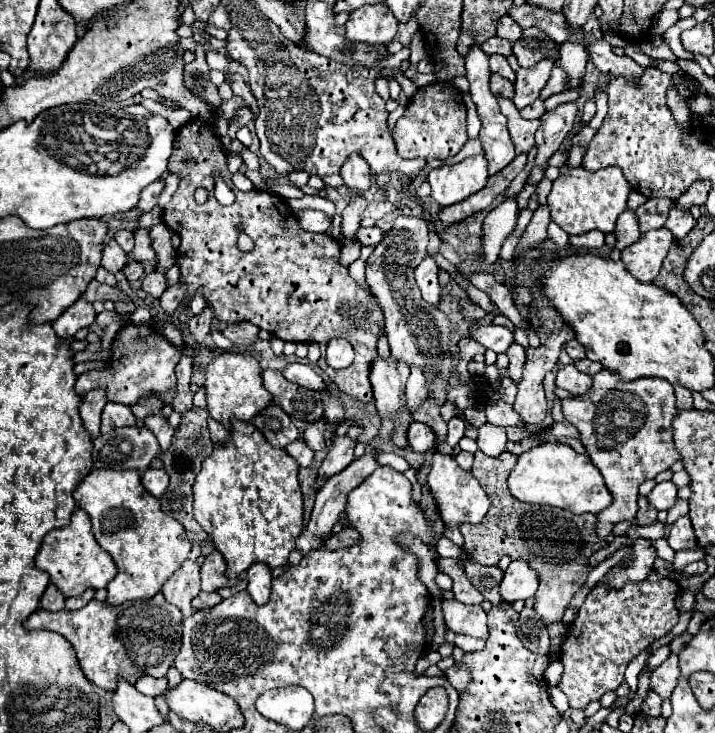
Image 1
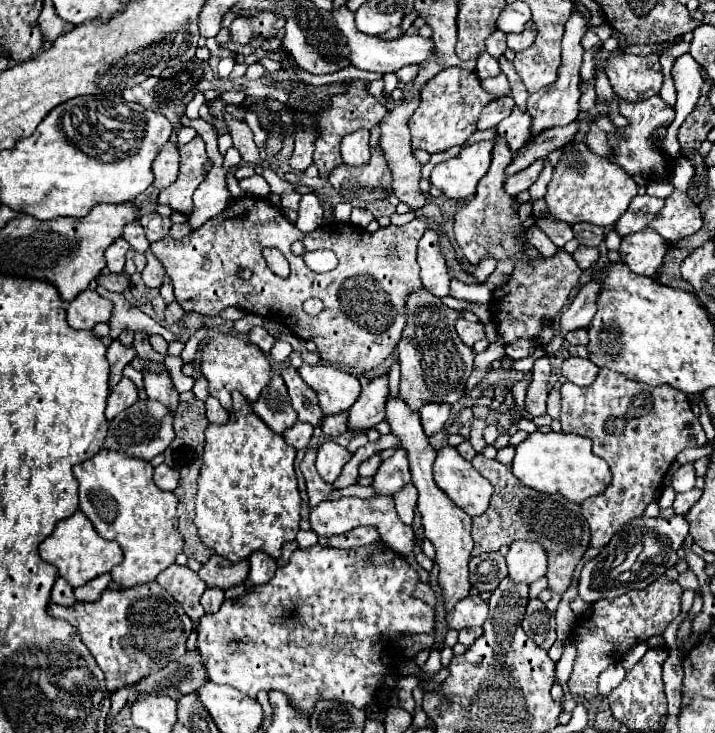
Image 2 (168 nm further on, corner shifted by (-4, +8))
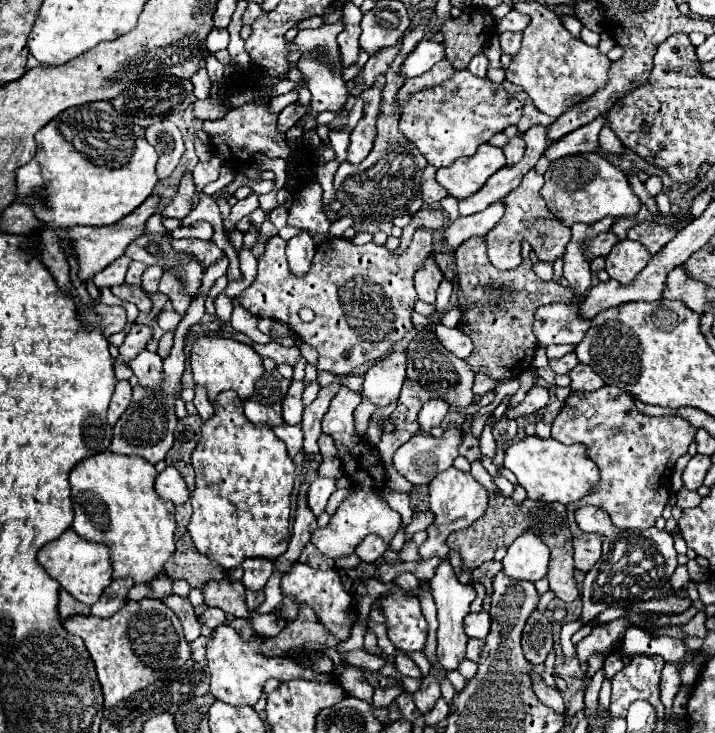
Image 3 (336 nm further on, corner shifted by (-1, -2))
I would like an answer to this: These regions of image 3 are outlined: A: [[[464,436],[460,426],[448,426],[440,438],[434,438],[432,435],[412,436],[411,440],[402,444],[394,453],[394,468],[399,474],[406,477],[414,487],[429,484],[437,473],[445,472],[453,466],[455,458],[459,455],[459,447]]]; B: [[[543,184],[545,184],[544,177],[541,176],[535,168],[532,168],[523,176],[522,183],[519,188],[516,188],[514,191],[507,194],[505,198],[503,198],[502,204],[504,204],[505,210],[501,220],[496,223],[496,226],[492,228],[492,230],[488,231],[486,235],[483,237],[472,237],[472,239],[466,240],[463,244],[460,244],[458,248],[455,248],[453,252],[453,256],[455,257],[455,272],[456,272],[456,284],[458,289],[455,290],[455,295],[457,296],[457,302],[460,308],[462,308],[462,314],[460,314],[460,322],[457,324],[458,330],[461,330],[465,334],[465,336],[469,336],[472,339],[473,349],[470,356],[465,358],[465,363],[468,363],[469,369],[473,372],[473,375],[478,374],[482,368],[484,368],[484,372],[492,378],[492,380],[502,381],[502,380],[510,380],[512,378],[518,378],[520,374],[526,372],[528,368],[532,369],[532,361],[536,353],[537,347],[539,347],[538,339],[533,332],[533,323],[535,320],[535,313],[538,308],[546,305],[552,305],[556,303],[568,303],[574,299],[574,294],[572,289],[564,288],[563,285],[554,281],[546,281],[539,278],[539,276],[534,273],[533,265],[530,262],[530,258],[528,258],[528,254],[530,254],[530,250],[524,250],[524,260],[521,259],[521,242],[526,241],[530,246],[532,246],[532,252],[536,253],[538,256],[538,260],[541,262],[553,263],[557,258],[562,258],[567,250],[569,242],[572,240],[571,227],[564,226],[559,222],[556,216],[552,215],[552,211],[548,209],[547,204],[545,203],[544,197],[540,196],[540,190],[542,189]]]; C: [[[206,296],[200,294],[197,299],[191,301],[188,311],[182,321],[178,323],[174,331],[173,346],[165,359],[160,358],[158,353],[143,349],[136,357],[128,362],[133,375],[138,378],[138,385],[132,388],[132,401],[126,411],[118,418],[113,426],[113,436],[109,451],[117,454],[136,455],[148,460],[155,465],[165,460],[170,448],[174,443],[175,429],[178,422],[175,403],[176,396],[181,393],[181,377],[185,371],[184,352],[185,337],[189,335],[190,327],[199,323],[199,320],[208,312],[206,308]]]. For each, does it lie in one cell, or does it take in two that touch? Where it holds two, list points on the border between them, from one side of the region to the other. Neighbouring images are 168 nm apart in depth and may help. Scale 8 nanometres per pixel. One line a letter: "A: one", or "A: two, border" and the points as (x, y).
A: one
B: two, border (483, 237), (486, 254), (489, 261), (495, 267), (500, 269), (513, 268), (521, 259)
C: two, border (163, 359), (161, 379), (157, 385), (149, 387), (138, 383)

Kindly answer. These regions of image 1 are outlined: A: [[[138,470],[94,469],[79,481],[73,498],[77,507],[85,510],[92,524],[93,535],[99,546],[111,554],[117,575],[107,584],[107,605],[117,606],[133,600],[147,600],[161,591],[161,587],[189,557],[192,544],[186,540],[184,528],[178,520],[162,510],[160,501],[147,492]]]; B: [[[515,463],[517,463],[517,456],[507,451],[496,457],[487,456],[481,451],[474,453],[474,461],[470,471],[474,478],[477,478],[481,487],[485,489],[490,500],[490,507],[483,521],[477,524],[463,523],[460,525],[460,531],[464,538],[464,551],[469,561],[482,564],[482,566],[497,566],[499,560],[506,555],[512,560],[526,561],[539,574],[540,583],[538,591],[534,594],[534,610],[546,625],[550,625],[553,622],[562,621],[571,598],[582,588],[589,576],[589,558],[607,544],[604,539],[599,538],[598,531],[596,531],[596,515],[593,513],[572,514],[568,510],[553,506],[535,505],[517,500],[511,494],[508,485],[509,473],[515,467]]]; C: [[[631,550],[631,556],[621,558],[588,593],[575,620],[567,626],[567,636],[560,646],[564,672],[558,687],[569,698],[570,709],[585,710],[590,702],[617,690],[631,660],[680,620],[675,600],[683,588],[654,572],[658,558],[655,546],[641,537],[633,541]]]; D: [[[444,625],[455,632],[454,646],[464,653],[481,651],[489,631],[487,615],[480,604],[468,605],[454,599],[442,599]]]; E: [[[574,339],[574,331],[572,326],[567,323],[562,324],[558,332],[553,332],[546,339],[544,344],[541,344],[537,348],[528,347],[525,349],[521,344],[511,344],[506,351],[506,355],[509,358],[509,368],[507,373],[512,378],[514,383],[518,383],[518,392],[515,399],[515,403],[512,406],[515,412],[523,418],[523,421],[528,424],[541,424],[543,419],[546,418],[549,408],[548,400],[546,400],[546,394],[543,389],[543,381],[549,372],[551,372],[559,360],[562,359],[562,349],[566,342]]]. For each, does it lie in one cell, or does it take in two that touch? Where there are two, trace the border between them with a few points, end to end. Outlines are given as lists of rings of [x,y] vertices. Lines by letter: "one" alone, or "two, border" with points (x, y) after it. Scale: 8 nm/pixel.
A: one
B: one
C: two, border (653, 571), (640, 581), (628, 580), (620, 588), (616, 589), (599, 584)
D: two, border (456, 635), (471, 635), (484, 641)
E: two, border (526, 349), (526, 360), (518, 382)

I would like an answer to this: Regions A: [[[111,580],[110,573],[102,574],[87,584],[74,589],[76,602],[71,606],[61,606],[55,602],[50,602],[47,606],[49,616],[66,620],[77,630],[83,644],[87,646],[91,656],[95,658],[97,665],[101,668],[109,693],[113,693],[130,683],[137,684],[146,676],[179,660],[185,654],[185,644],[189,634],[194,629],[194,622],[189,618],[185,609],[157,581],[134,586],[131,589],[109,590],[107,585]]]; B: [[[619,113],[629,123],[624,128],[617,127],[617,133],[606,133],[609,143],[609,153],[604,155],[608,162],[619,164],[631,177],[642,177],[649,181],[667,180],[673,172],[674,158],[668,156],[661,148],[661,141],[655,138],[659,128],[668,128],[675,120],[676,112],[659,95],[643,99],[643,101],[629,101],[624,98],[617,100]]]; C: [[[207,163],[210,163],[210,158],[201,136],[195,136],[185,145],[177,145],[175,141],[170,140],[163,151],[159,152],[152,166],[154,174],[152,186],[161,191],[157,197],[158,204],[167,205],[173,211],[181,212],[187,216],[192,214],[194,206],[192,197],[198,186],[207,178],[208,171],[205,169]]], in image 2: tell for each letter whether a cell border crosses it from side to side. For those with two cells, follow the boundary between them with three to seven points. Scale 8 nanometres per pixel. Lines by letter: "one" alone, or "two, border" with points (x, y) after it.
A: two, border (106, 589), (92, 601), (76, 601)
B: one
C: two, border (178, 145), (178, 174), (174, 181), (161, 191)

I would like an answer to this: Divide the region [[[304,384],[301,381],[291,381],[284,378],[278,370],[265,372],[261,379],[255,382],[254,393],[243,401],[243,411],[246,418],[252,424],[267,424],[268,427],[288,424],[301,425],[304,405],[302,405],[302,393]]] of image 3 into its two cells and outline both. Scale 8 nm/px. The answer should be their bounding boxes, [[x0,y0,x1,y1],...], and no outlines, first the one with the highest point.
[[243,370,291,427],[282,381,304,425]]

